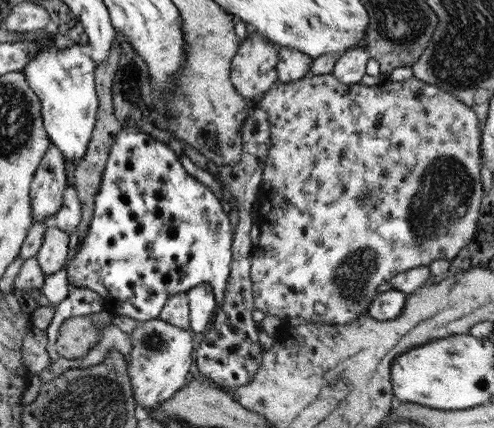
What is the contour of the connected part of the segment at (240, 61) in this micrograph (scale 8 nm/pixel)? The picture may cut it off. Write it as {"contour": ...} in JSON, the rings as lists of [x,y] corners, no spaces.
{"contour":[[[250,35],[239,43],[229,65],[232,87],[254,104],[277,82],[276,47],[260,35]]]}

